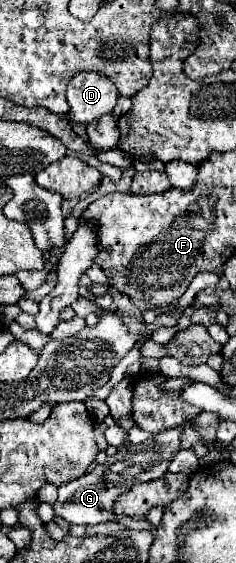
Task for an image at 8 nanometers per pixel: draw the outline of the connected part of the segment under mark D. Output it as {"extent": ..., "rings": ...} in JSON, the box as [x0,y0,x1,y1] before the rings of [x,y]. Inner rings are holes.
{"extent":[67,73,117,125],"rings":[[[79,73],[67,85],[69,123],[87,125],[93,119],[109,115],[117,103],[117,87],[99,73]]]}

